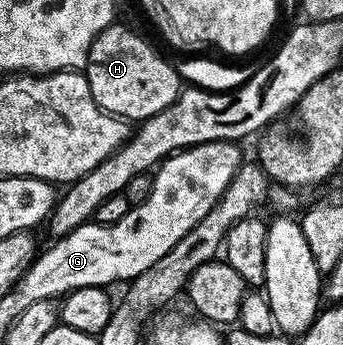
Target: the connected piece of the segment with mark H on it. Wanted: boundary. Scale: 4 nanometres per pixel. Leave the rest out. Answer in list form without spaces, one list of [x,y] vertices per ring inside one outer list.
[[[111,23],[92,44],[84,70],[96,103],[106,113],[141,123],[164,111],[180,92],[177,68],[169,65],[148,42],[119,23]]]

